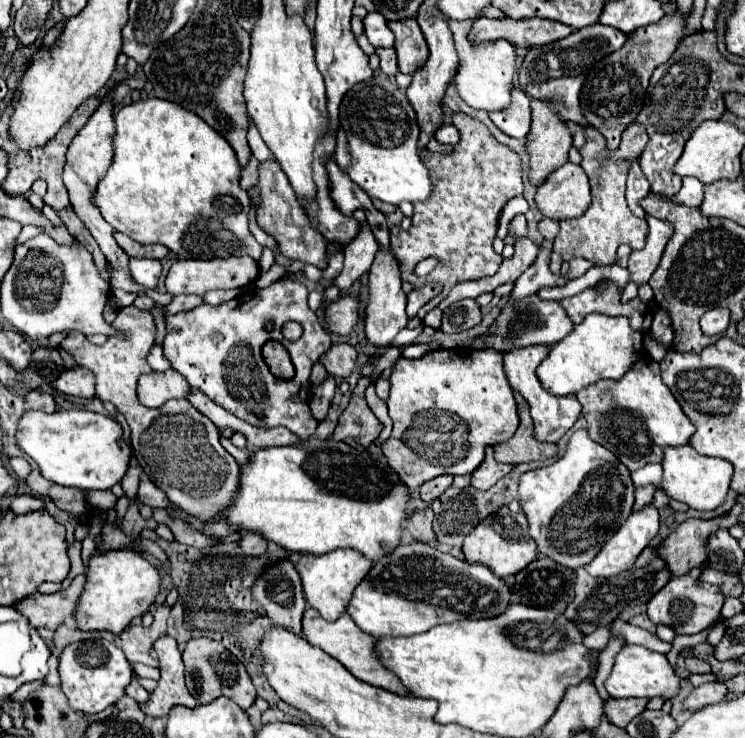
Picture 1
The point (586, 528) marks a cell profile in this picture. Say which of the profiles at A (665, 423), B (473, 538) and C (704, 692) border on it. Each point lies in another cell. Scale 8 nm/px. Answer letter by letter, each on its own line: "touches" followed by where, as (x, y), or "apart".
A: touches (607, 449)
B: touches (530, 533)
C: apart

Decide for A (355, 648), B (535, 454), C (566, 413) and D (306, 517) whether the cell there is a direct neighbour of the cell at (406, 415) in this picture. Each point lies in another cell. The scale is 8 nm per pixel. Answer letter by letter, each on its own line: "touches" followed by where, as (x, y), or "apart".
A: apart
B: touches (519, 421)
C: touches (506, 375)
D: touches (399, 477)

